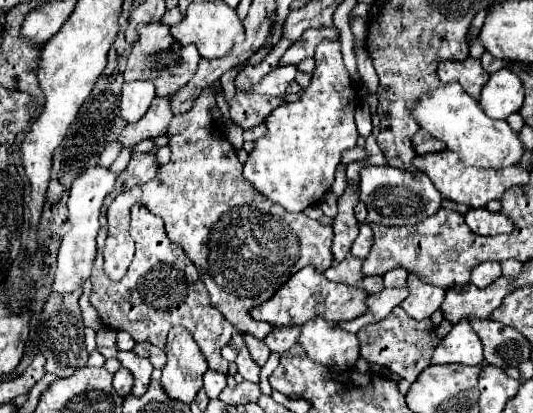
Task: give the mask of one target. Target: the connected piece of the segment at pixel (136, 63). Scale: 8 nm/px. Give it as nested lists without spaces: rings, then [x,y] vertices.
[[[158,23],[158,25],[144,25],[140,29],[140,39],[138,43],[134,43],[130,59],[128,59],[128,67],[124,71],[124,79],[126,81],[134,81],[134,79],[150,79],[156,85],[156,97],[170,97],[174,95],[180,87],[184,87],[192,75],[196,73],[196,65],[198,65],[198,51],[188,45],[188,47],[180,47],[174,39],[170,39],[168,35],[168,27]]]

